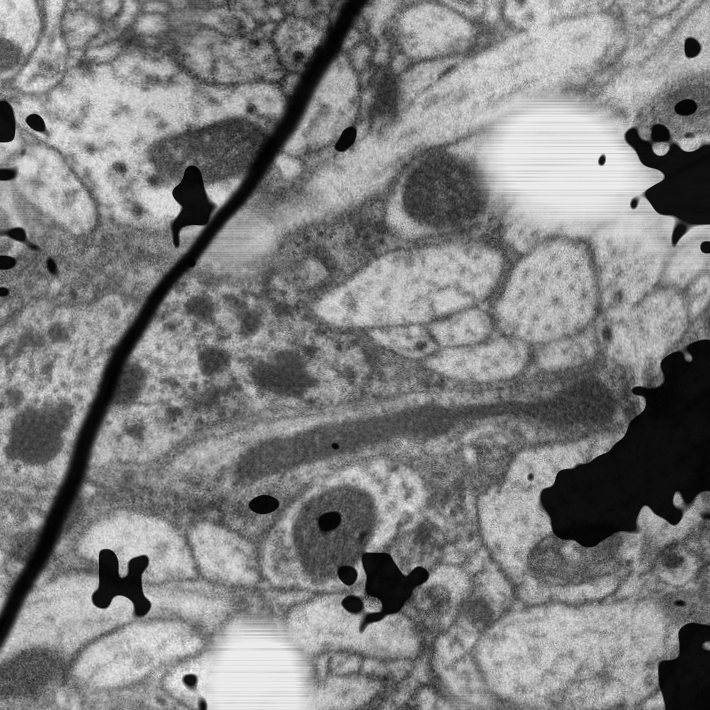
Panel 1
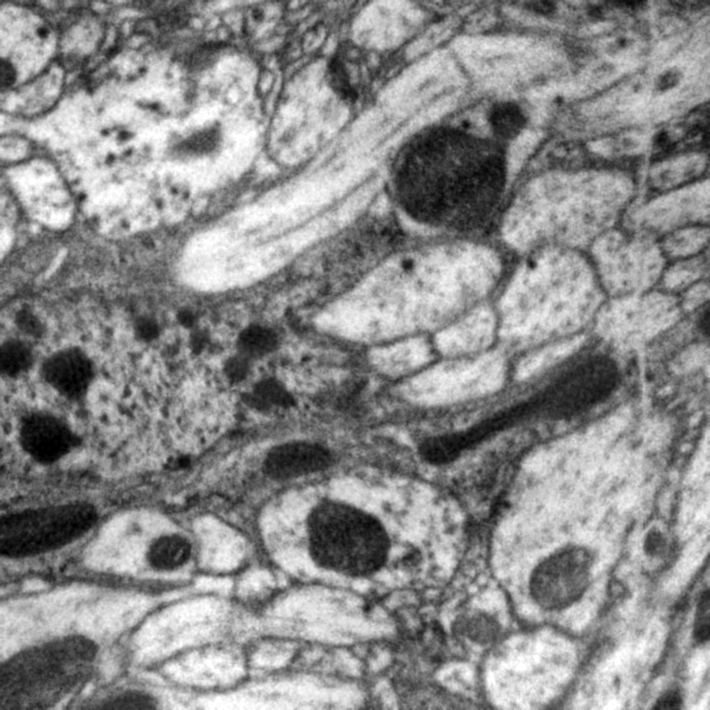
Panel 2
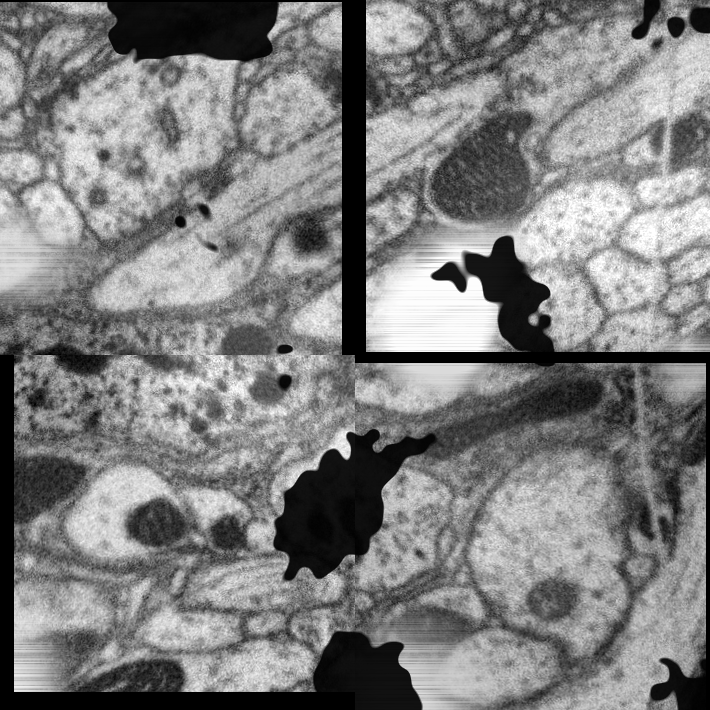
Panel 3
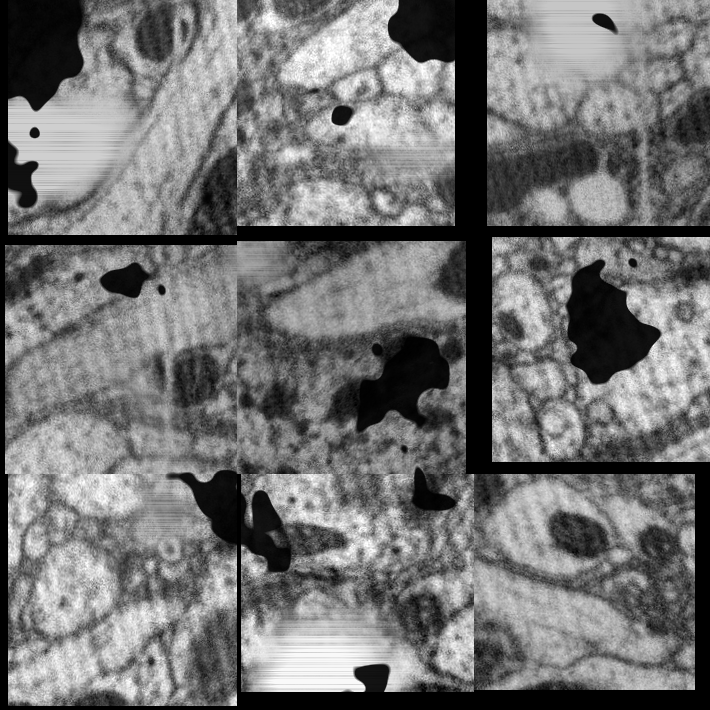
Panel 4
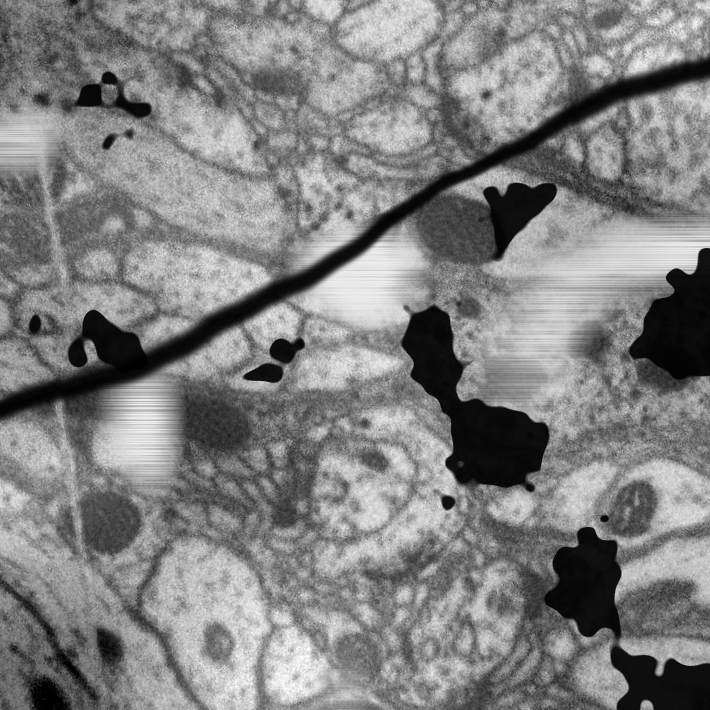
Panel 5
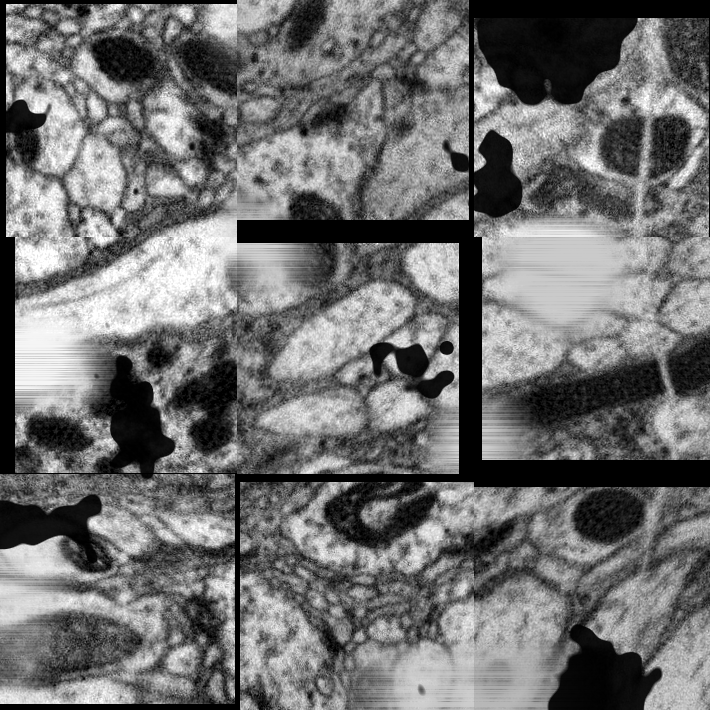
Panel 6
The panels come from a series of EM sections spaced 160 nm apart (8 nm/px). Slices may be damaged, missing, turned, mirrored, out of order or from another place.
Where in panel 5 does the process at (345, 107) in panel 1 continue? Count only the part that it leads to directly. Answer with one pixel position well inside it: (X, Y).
(395, 128)

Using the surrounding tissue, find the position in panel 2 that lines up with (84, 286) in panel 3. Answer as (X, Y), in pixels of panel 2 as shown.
(75, 271)

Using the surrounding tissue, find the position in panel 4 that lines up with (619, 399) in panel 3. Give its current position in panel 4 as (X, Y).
(625, 166)

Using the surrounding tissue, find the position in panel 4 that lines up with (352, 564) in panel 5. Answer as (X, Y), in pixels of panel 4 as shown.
(375, 552)

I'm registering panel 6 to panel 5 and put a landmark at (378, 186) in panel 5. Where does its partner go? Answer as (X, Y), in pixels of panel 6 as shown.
(316, 153)

